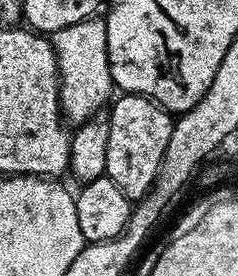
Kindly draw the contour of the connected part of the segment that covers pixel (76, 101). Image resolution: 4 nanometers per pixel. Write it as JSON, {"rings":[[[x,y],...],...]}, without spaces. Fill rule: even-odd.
{"rings":[[[95,16],[74,22],[74,26],[51,33],[50,39],[60,71],[60,111],[69,125],[83,126],[109,103],[114,92],[106,50],[105,19]]]}

